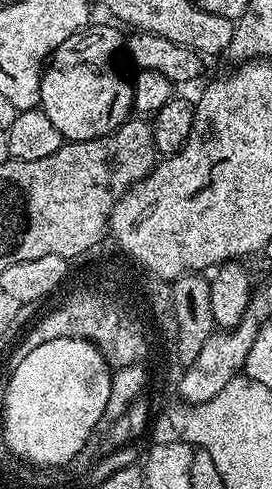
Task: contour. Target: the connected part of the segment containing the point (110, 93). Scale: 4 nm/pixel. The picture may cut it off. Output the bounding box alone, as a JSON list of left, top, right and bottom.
[39,24,133,142]

